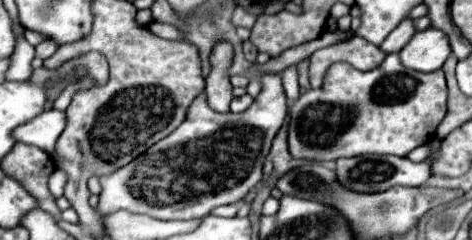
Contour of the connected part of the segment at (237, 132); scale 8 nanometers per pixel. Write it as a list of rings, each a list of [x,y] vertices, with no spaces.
[[[265,73],[259,77],[261,93],[255,97],[253,105],[243,113],[215,113],[209,109],[205,95],[197,95],[185,121],[165,139],[151,145],[141,157],[135,157],[129,165],[117,169],[111,175],[99,179],[101,193],[97,209],[101,213],[113,213],[119,209],[131,213],[145,213],[155,219],[201,219],[209,215],[219,205],[229,205],[241,201],[263,177],[263,161],[271,149],[271,141],[287,117],[285,91],[279,73]]]

